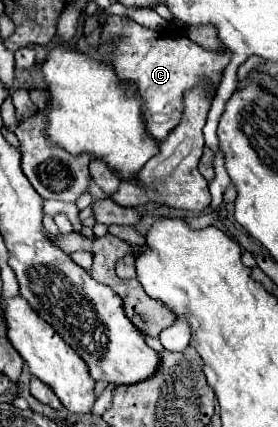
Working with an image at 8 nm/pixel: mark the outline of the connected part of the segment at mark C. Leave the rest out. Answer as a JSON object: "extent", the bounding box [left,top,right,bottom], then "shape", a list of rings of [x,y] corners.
{"extent":[101,17,231,141],"shape":[[[107,17],[101,41],[111,41],[113,37],[119,39],[115,43],[115,55],[113,65],[117,71],[117,77],[123,85],[133,85],[135,93],[143,101],[143,123],[147,125],[147,133],[151,133],[155,139],[163,141],[169,131],[181,121],[183,115],[183,93],[197,85],[203,77],[211,79],[213,83],[219,83],[219,77],[227,63],[231,61],[231,53],[211,53],[203,47],[189,41],[183,33],[171,35],[163,31],[153,31],[137,25],[129,17]]]}

